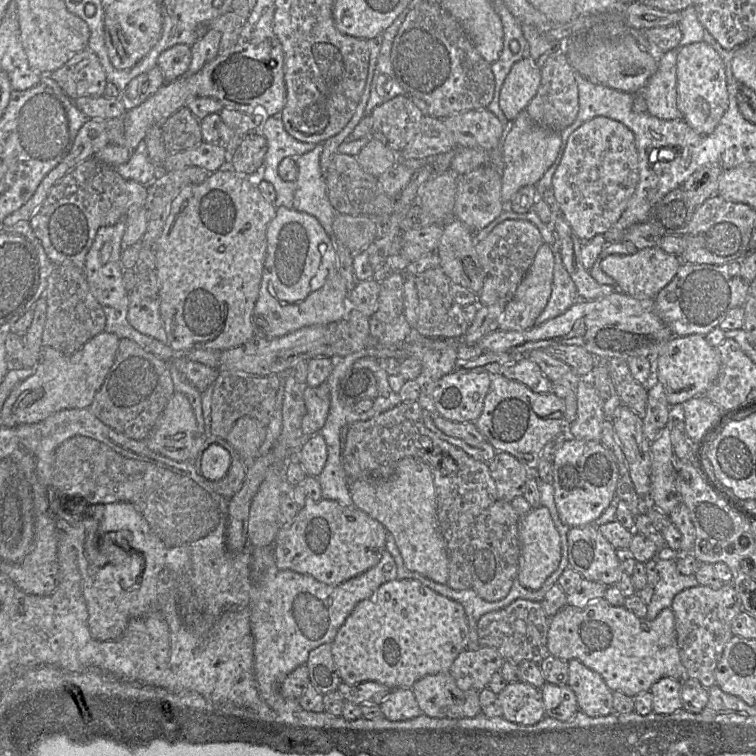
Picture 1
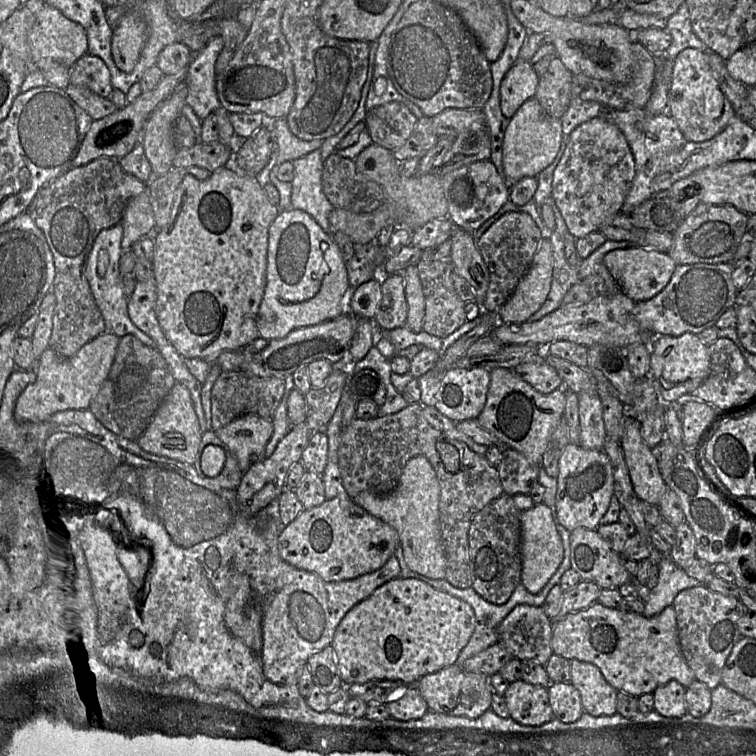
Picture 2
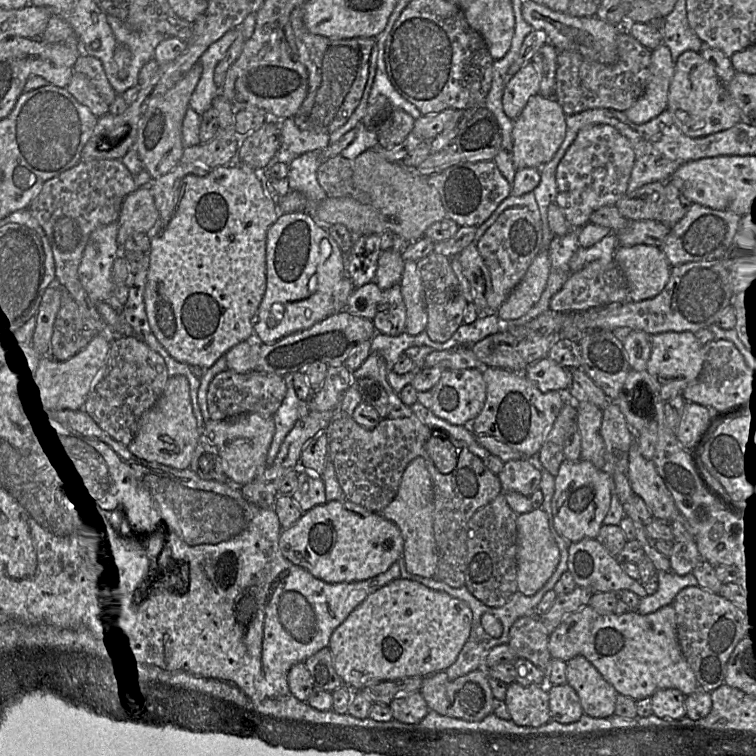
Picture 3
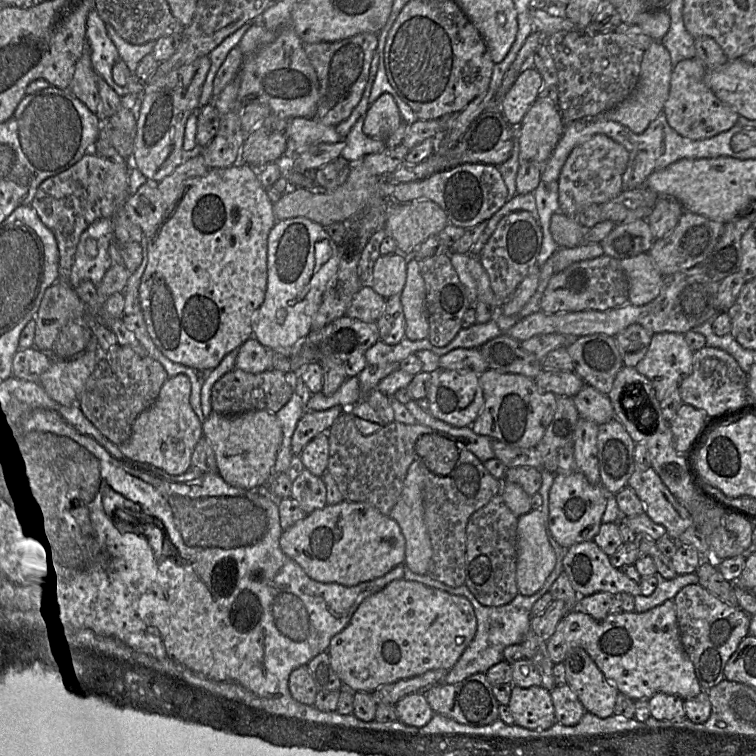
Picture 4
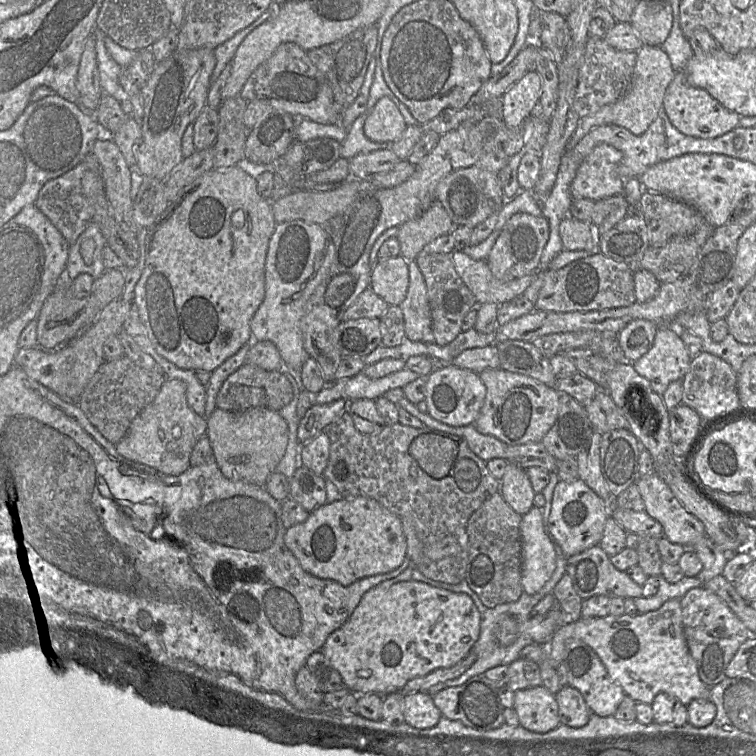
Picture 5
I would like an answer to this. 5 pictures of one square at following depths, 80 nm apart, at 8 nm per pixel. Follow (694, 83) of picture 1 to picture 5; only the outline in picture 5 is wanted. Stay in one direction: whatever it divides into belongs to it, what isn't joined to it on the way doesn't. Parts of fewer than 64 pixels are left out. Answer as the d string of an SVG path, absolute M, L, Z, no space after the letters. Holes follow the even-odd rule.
M684 70L677 71L666 90L663 109L670 123L682 134L698 139L713 139L739 126L740 116L722 106L704 89L693 86Z

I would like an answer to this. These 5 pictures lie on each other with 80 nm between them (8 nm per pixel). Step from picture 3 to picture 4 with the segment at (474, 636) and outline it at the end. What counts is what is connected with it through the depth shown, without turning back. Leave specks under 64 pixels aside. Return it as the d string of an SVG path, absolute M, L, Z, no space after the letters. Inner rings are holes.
M549 530L549 540L556 552L557 562L554 570L545 581L543 587L532 596L523 596L518 593L510 603L499 607L488 607L482 605L470 592L466 584L460 587L452 588L442 582L436 581L427 575L418 575L413 573L404 565L404 578L408 581L417 581L424 585L446 591L451 595L463 596L472 604L477 618L477 631L475 637L466 647L456 664L448 671L446 677L441 683L455 684L475 673L486 673L487 670L496 663L503 661L504 649L513 644L520 644L524 636L531 631L532 607L545 593L550 592L550 588L564 571L563 560L567 554L567 548L561 546L553 537Z

